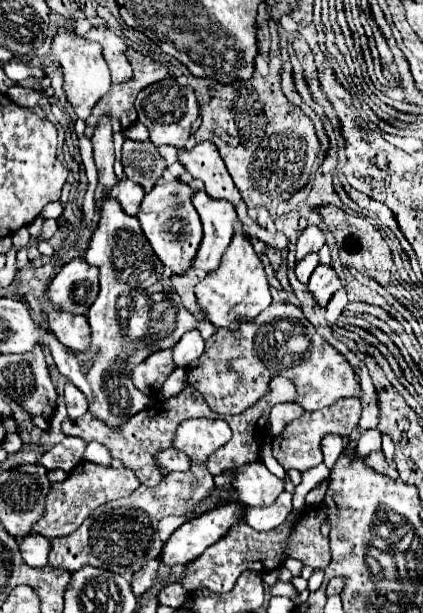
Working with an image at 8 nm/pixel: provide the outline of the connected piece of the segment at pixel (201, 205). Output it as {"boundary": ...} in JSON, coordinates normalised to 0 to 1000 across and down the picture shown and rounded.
{"boundary":[[[463,312],[454,331],[482,370],[482,387],[478,387],[478,396],[468,403],[454,436],[501,445],[520,436],[525,416],[534,403],[544,400],[553,364],[563,361],[558,344],[534,325],[501,325],[487,312]]]}

